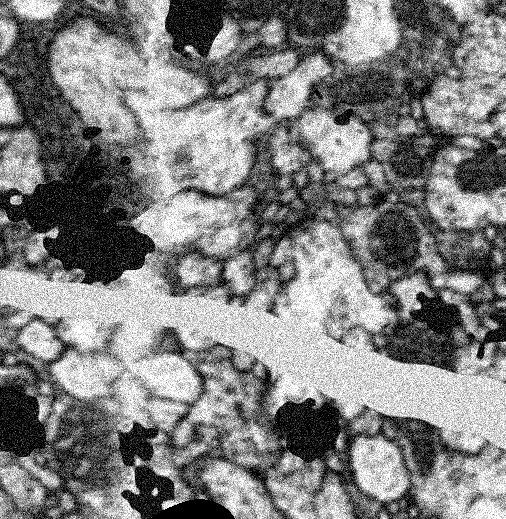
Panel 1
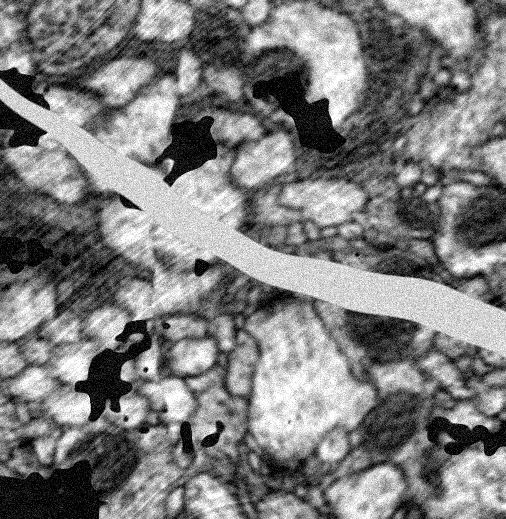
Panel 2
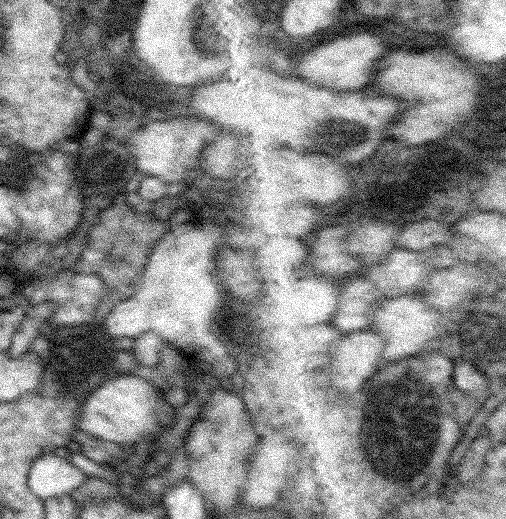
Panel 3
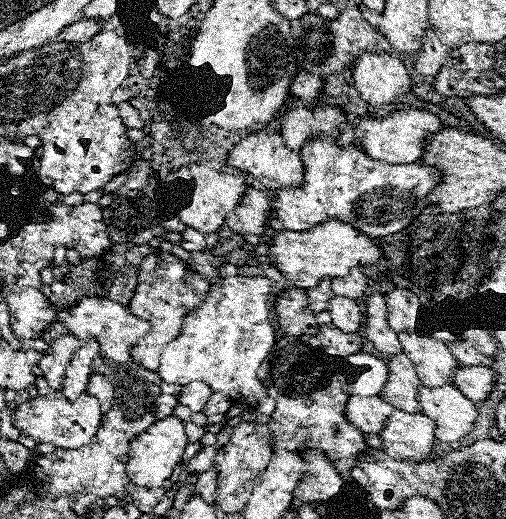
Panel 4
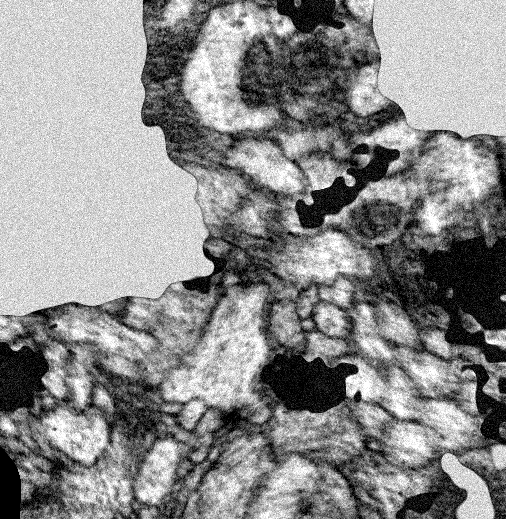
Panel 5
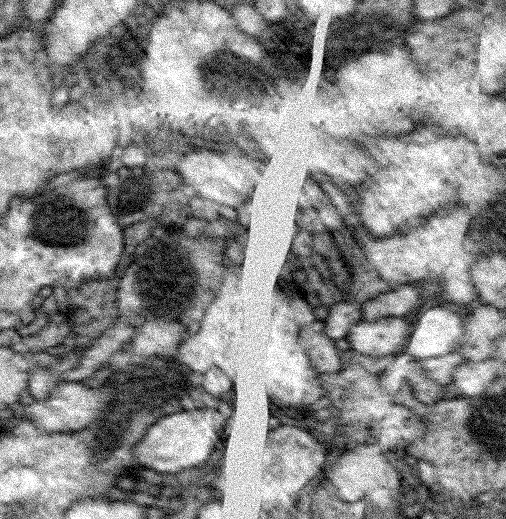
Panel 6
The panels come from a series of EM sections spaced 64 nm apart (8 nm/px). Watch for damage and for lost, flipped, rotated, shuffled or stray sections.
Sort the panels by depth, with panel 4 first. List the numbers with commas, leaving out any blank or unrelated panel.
4, 5, 3, 1, 6, 2

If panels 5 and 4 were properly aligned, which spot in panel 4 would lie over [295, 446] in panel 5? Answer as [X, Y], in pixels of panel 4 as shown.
[294, 443]

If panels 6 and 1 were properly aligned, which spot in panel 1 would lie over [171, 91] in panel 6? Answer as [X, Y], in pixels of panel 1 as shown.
[369, 37]

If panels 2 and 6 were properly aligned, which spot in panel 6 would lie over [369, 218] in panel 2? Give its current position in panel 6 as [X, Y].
[181, 191]

